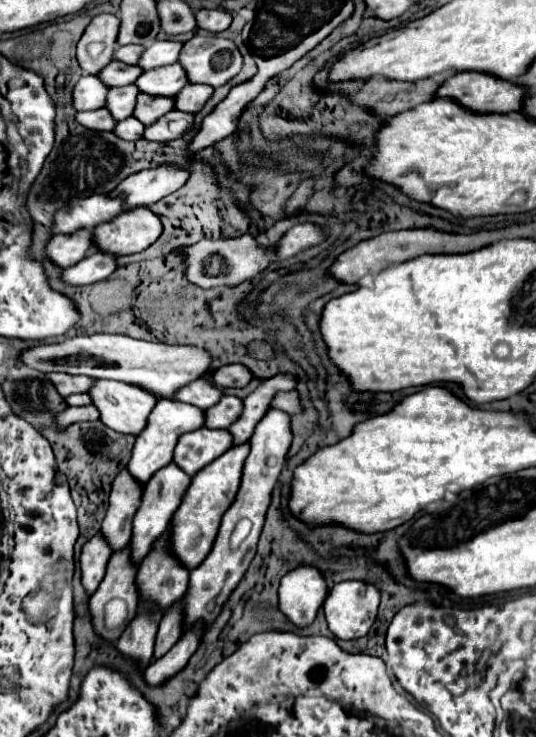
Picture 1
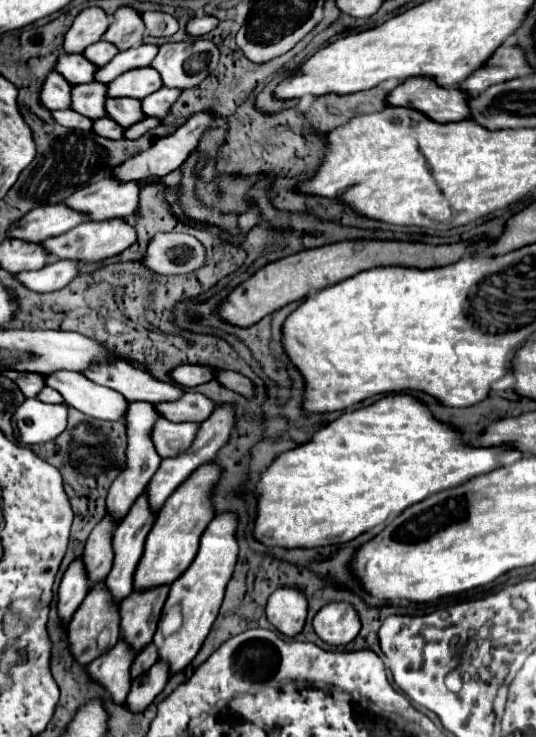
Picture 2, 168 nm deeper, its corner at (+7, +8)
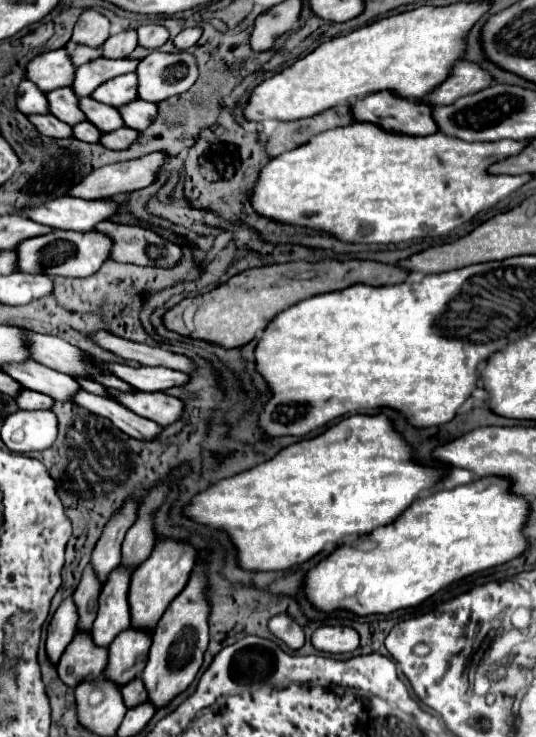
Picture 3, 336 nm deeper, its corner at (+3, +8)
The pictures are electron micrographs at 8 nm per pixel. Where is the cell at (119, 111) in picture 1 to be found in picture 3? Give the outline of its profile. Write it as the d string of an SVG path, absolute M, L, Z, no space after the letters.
M70 88L50 90L50 92L46 92L46 100L48 100L50 114L56 116L58 120L62 120L70 126L84 120L82 110L78 108L78 96Z

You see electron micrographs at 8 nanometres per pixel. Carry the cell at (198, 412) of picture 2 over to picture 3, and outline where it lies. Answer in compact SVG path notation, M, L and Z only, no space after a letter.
M106 388L106 392L124 408L160 426L168 426L182 416L182 402L178 398L166 396L164 392L118 392L110 388Z

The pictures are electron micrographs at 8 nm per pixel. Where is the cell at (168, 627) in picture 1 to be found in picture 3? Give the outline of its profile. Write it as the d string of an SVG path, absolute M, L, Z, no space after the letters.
M140 678L126 684L120 692L122 692L122 700L126 700L126 708L136 708L138 704L142 704L142 700L146 700L146 690Z

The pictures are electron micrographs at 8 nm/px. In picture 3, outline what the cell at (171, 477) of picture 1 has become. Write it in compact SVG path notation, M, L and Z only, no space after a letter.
M120 566L110 574L106 586L102 588L98 600L98 616L92 626L94 644L106 648L120 632L130 628L128 584L130 572Z

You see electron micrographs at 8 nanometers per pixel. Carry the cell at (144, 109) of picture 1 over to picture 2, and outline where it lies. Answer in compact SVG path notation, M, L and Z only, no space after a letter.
M108 98L106 112L112 120L122 124L124 128L128 128L134 122L144 118L142 116L142 100L134 100L134 98Z

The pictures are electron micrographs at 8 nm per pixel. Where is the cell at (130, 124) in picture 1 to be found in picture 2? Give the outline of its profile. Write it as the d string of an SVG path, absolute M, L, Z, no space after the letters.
M104 116L102 120L96 120L94 122L94 132L98 136L104 136L104 138L112 138L112 140L118 140L118 138L124 138L124 128L114 124L114 120L108 120L108 116Z

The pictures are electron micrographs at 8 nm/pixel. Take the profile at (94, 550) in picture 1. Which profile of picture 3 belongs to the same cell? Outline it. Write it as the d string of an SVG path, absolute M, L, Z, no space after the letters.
M66 598L48 624L46 654L48 654L50 664L56 664L60 660L62 652L68 648L70 640L76 634L76 622L78 622L76 606L74 606L72 598Z

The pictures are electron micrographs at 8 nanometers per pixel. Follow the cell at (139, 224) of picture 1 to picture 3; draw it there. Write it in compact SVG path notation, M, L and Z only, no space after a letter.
M48 232L42 236L34 236L18 244L14 252L18 252L18 270L30 274L46 274L46 276L66 276L66 278L86 278L106 262L106 256L112 248L112 240L100 232Z

